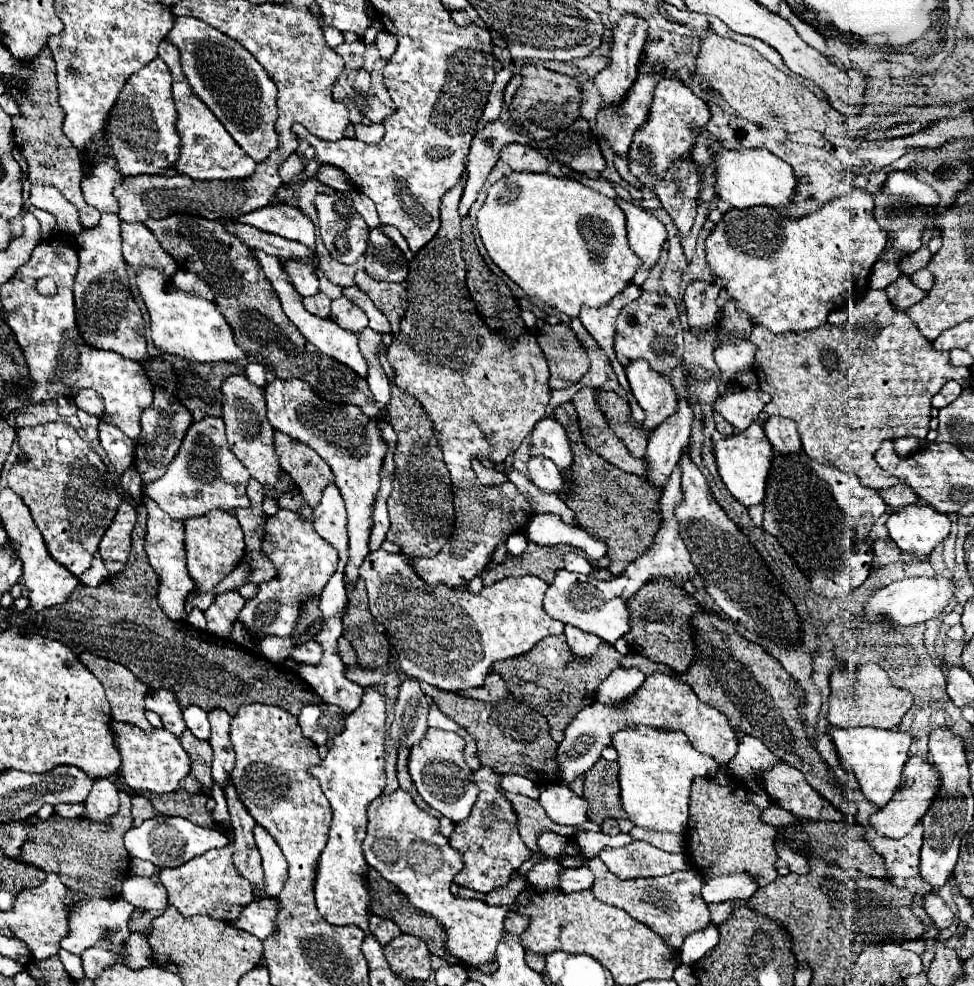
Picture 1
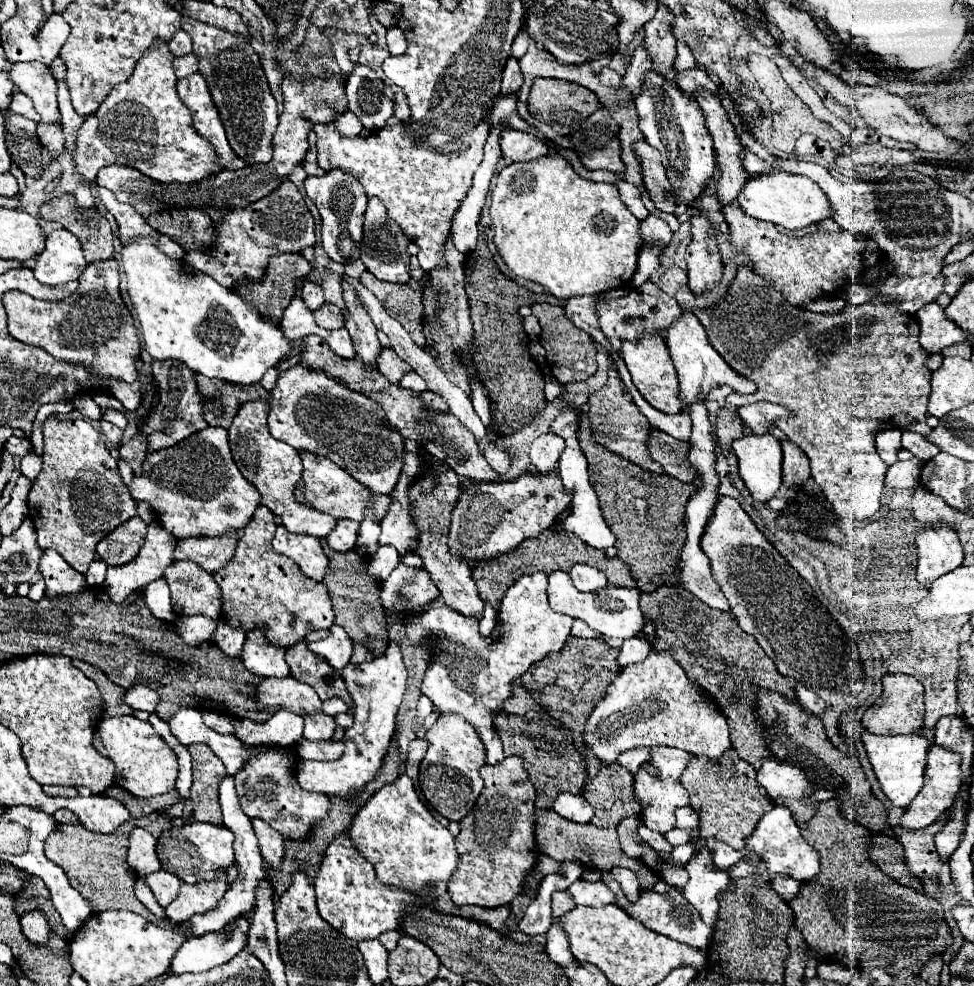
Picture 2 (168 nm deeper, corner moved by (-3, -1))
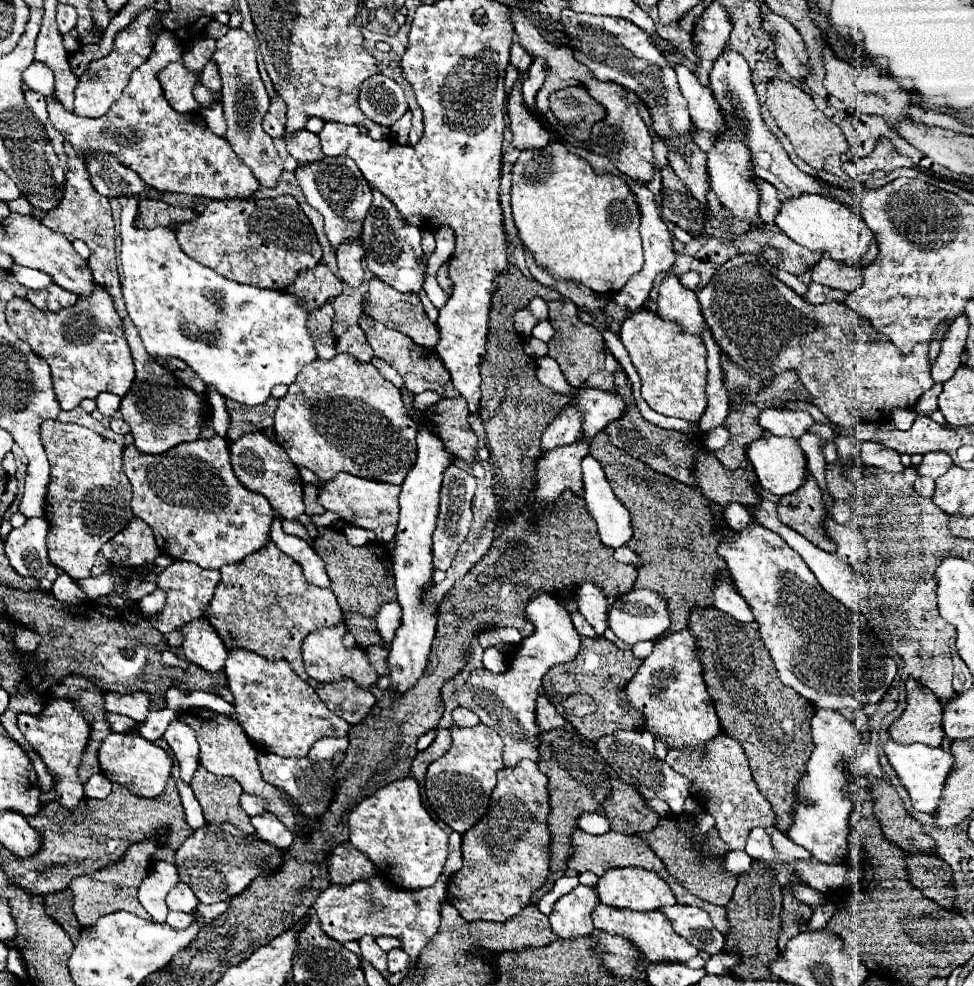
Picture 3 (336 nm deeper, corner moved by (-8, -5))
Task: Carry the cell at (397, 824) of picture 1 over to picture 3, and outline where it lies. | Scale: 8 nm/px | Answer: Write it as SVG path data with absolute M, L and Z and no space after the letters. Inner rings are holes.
M404 778L396 780L384 788L380 788L374 796L366 798L360 802L360 806L354 808L350 814L350 844L358 850L362 850L376 866L378 874L404 890L422 890L428 888L428 884L434 884L448 860L448 834L432 820L432 816L426 812L422 798L420 798L420 788L414 778Z

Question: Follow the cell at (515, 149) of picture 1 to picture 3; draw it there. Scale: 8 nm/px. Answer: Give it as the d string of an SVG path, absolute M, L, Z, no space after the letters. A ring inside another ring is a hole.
M518 74L518 80L516 80L512 92L508 94L508 102L506 102L508 128L512 132L512 144L518 150L542 150L544 146L548 146L550 136L542 128L542 124L524 106L522 92L520 92L522 80L524 80L524 76Z

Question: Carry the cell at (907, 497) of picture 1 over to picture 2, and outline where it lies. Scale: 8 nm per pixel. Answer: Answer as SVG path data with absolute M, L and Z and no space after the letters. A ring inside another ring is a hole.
M925 486L915 488L911 514L925 524L949 524L953 526L957 522L957 510L947 506L939 496L931 494Z

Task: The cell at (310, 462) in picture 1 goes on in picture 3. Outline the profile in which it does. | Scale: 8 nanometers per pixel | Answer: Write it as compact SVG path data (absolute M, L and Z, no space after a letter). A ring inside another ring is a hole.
M300 468L300 476L304 482L314 482L316 486L320 486L318 502L324 506L324 510L338 514L344 522L348 522L352 526L372 530L380 542L386 542L396 534L400 486L364 480L364 478L352 476L348 472L340 472L330 482L320 482L320 478L316 474L312 474L312 470L308 470L308 468Z

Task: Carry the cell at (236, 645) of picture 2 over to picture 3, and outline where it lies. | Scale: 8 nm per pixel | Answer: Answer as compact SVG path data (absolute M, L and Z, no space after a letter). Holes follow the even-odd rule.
M236 648L230 650L224 672L228 688L234 694L238 722L262 750L280 756L306 756L318 738L342 738L352 728L352 724L344 722L324 706L314 688L304 682L288 662L268 662L244 648Z

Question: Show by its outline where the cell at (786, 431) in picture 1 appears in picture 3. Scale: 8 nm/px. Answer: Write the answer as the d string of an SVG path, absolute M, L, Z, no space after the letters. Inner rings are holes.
M808 472L804 484L788 494L780 498L778 504L778 516L780 520L794 528L796 532L800 532L804 538L808 538L812 544L816 544L818 548L826 550L826 552L834 552L834 542L824 534L820 522L826 516L826 508L822 502L822 492L816 484L816 478Z

